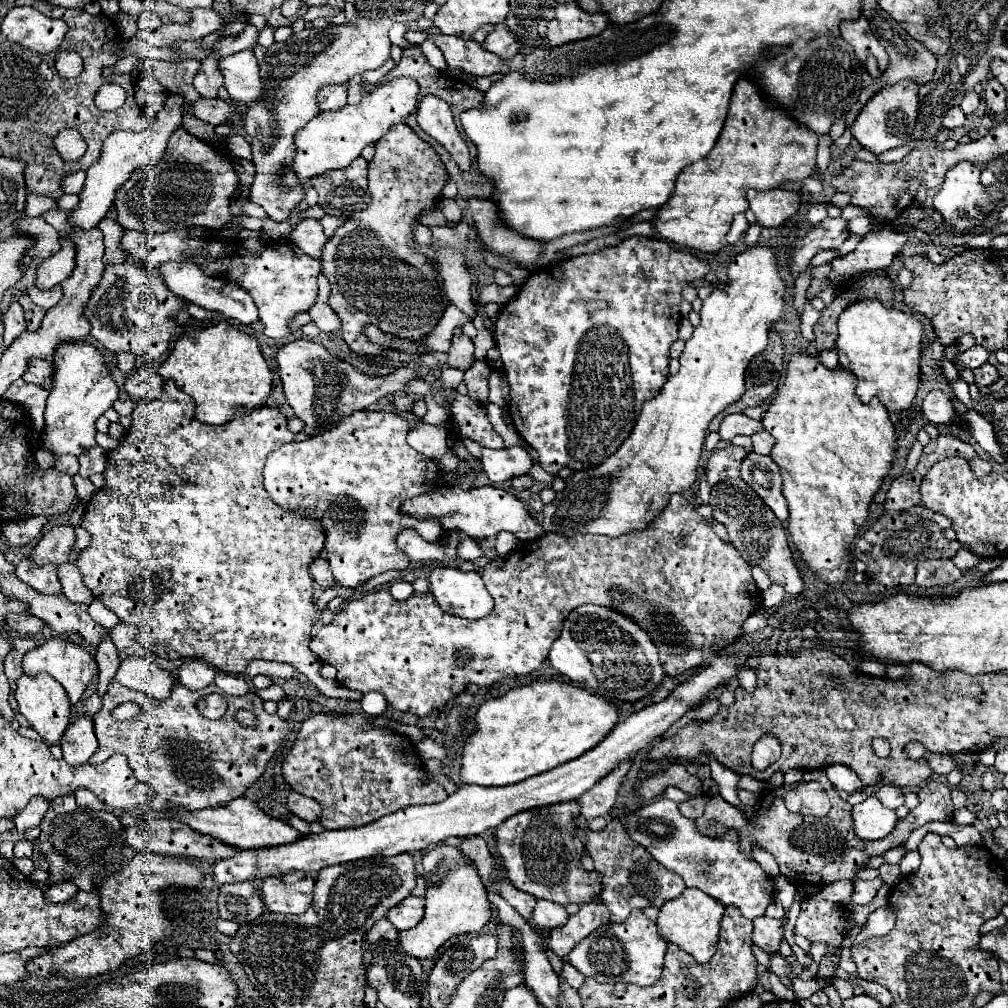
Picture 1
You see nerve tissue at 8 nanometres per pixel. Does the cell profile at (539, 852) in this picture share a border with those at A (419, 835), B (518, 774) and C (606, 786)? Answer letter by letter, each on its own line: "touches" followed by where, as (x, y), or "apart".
A: touches (534, 807)
B: apart
C: touches (579, 805)

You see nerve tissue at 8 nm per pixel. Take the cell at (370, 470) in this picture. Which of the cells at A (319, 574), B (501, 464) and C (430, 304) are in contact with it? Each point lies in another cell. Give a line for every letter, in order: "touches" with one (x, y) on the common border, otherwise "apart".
A: touches (332, 571)
B: apart
C: apart

